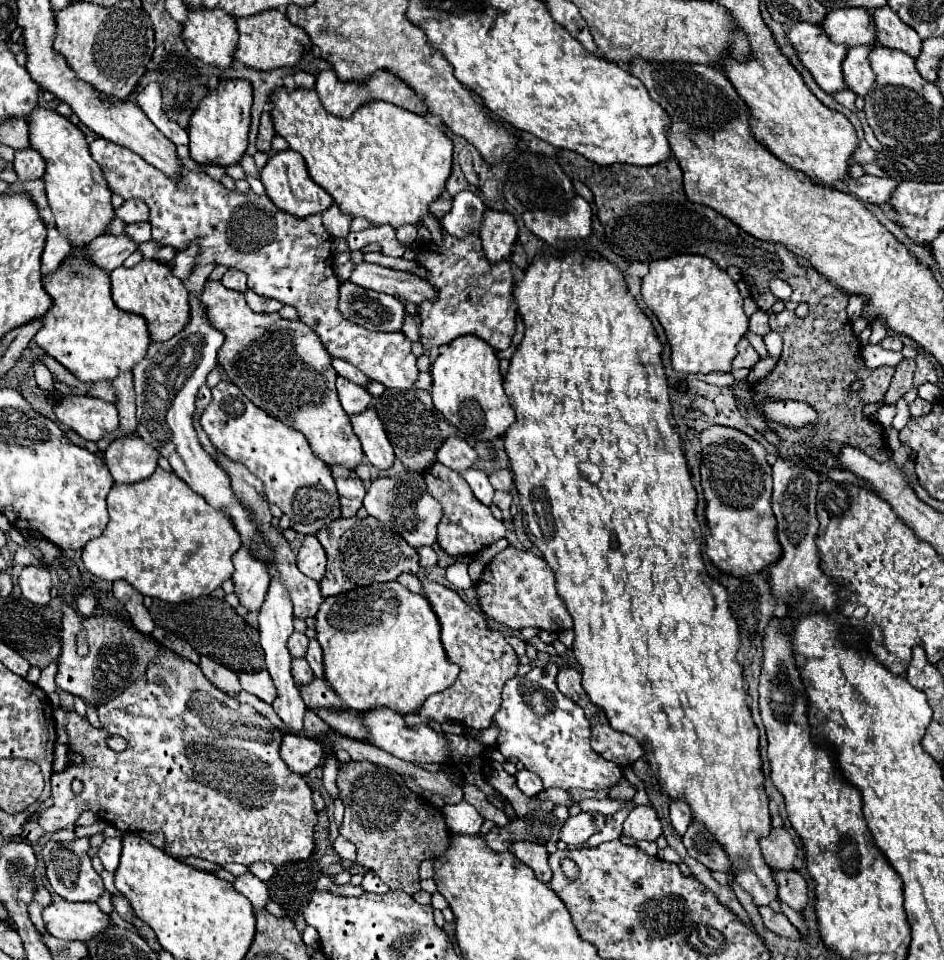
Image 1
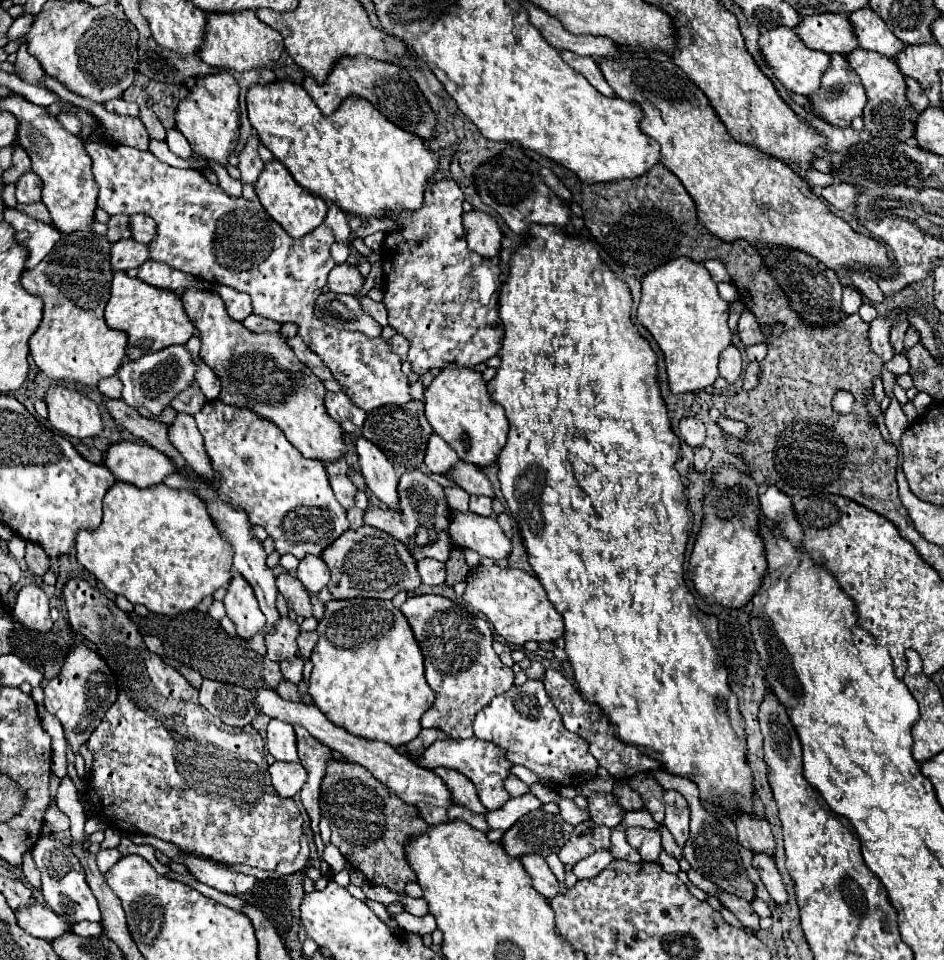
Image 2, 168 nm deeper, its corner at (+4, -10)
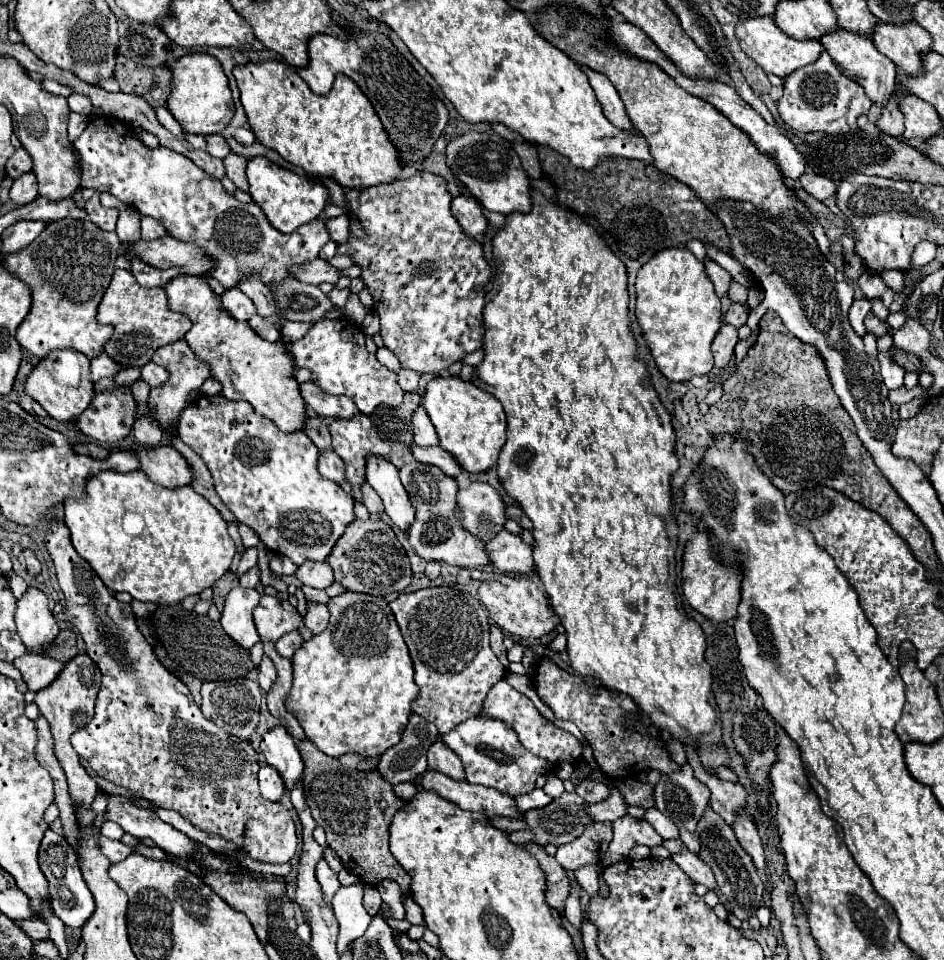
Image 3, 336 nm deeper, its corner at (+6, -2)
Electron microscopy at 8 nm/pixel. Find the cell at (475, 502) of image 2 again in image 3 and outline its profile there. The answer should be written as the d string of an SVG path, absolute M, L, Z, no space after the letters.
M474 481L466 489L460 489L458 497L456 497L456 505L462 511L462 525L464 525L464 529L470 535L474 535L476 539L480 539L482 543L484 541L492 541L504 529L504 523L508 521L508 517L506 517L506 507L508 505L506 505L504 497L488 483Z

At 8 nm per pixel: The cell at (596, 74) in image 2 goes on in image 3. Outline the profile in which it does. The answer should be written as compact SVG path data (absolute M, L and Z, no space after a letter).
M582 67L582 71L588 75L590 85L592 85L592 89L594 89L594 93L596 93L602 109L604 109L606 119L608 119L614 127L632 133L634 127L632 127L632 123L630 123L630 119L628 119L628 115L626 115L624 103L622 103L618 91L614 89L614 85L612 85L604 75L600 75L600 73L596 73L596 71L588 69L588 67Z

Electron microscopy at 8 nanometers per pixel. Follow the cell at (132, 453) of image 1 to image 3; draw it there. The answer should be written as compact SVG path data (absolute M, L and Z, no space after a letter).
M172 445L140 449L138 457L140 457L140 467L144 469L144 473L162 487L178 489L194 481L192 467Z

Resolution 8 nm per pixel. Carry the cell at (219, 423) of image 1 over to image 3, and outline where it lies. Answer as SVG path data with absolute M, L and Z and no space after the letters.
M224 395L202 397L188 405L178 419L178 437L192 447L214 477L216 493L236 519L252 527L260 541L272 551L290 557L296 565L306 561L326 561L344 529L354 521L354 499L338 483L324 479L316 469L316 445L304 431L284 433L272 421L256 415L244 401L228 401Z

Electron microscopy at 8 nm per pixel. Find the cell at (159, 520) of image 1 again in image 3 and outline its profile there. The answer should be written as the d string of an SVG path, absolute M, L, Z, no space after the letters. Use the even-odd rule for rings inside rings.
M112 469L100 471L86 481L84 499L64 501L64 523L70 529L72 545L84 557L110 591L126 591L138 601L154 601L160 605L180 603L188 595L198 595L212 587L228 569L234 557L234 541L228 535L228 525L222 515L192 487L164 489L148 479L144 471L118 473ZM126 511L144 517L144 531L132 537L122 531L122 515Z

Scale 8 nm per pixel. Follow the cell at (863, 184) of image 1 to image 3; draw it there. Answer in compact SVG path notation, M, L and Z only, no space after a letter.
M804 173L802 177L800 177L800 183L802 183L802 187L804 187L804 191L806 193L810 193L814 199L818 199L818 201L824 201L826 197L830 197L830 195L834 195L836 193L836 185L830 181L830 179L826 179L826 177L820 177L820 175L816 175L816 173Z

